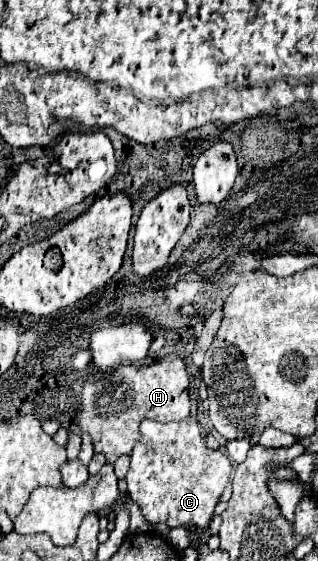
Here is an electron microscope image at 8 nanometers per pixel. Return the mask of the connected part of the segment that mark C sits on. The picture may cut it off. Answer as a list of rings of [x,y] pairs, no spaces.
[[[193,419],[179,423],[141,423],[143,439],[131,453],[131,467],[125,477],[127,493],[139,503],[149,523],[179,525],[209,525],[219,495],[231,479],[233,463],[221,449],[209,449]]]

